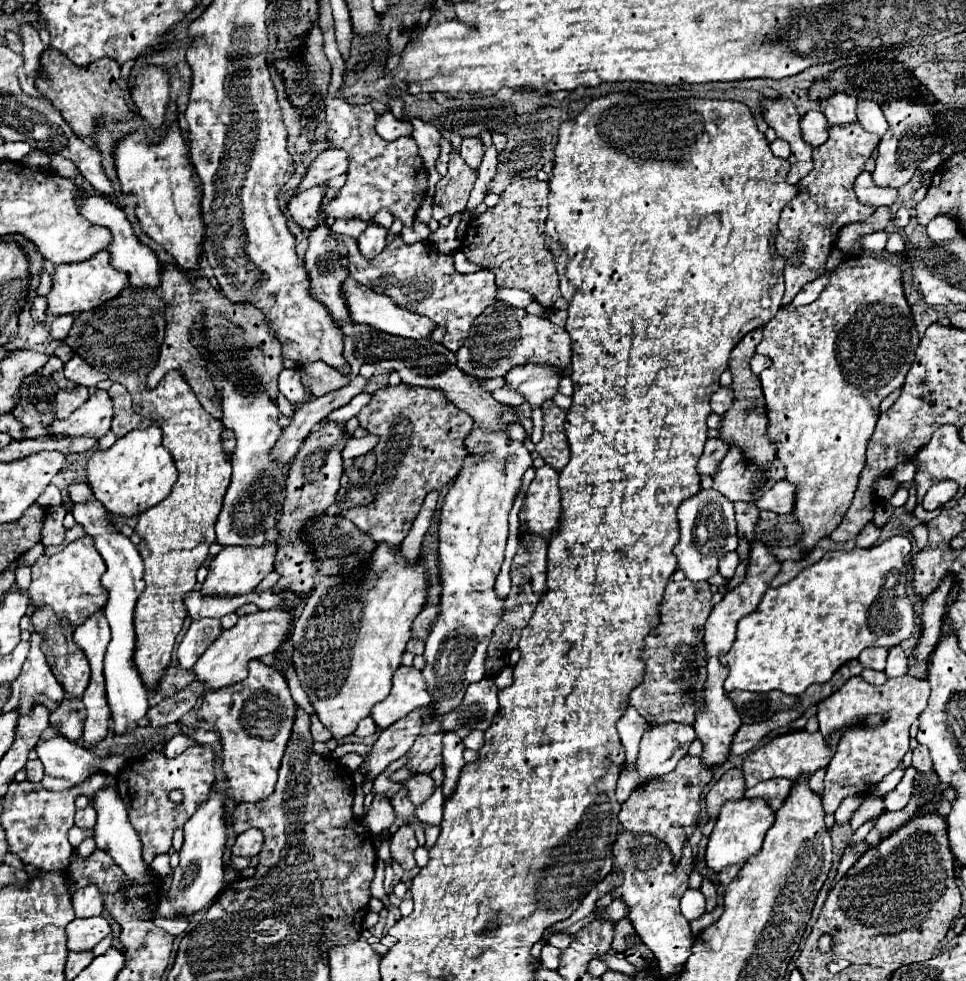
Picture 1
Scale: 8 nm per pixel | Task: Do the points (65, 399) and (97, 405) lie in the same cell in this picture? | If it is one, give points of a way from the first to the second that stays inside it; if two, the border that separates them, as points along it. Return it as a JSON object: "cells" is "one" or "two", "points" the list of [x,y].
{"cells":"two","points":[[56,419],[65,420],[66,418],[69,418],[78,408],[80,408],[82,404],[85,404],[88,401],[90,390]]}

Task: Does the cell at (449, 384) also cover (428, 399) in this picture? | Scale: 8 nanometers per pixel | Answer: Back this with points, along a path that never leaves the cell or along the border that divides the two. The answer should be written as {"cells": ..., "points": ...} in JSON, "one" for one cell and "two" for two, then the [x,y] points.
{"cells":"two","points":[[402,382],[410,386],[433,388],[443,392],[444,396],[456,408],[467,412],[474,418],[475,427]]}

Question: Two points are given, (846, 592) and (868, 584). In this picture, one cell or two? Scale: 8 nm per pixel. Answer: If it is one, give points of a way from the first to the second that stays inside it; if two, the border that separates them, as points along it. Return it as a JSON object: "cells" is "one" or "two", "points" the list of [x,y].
{"cells":"one","points":[[865,587]]}

